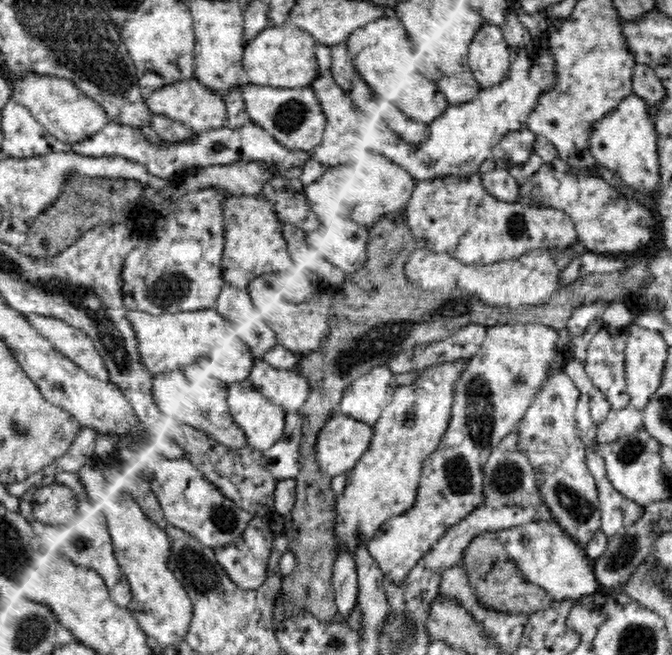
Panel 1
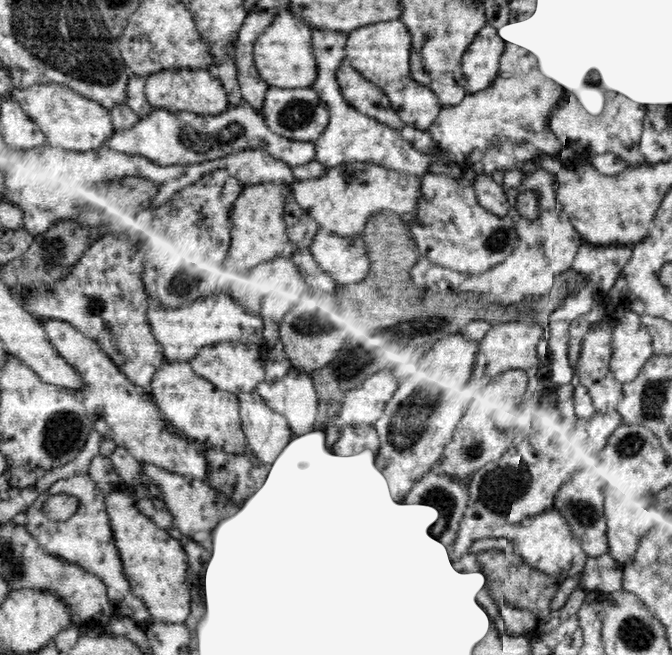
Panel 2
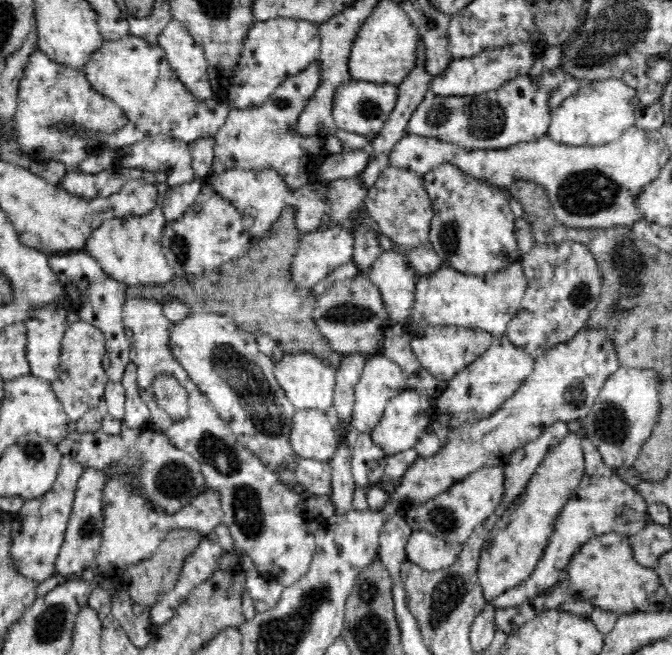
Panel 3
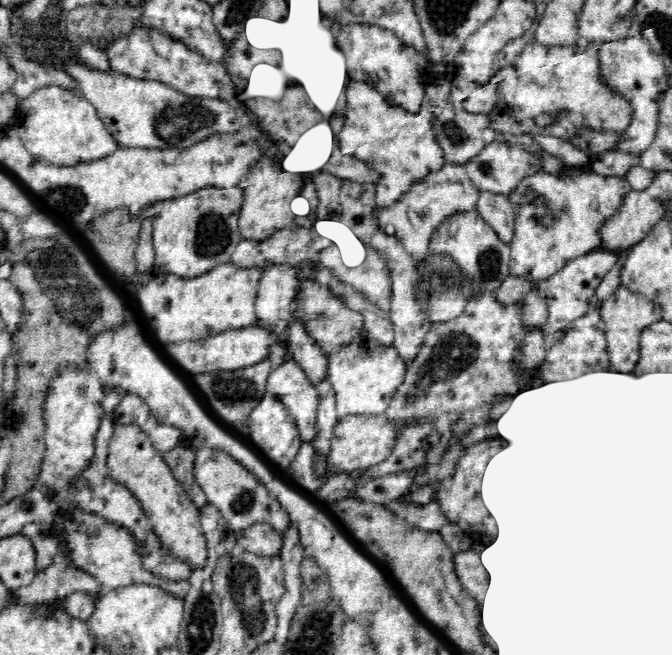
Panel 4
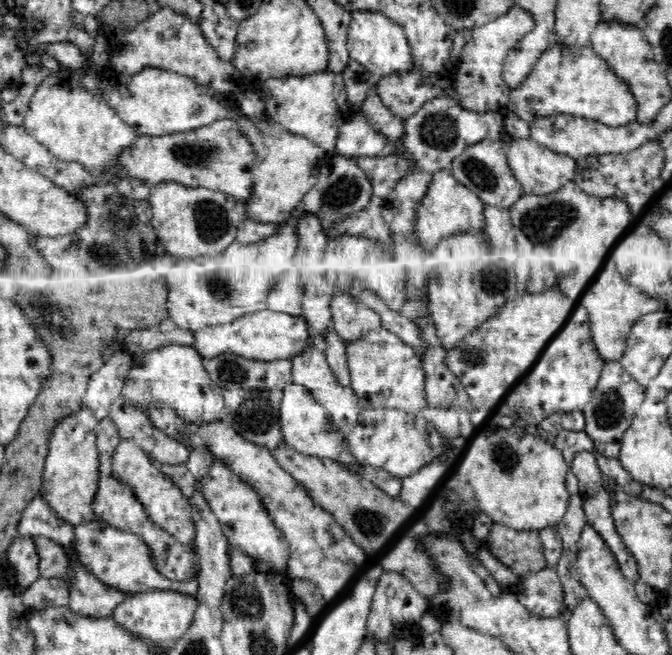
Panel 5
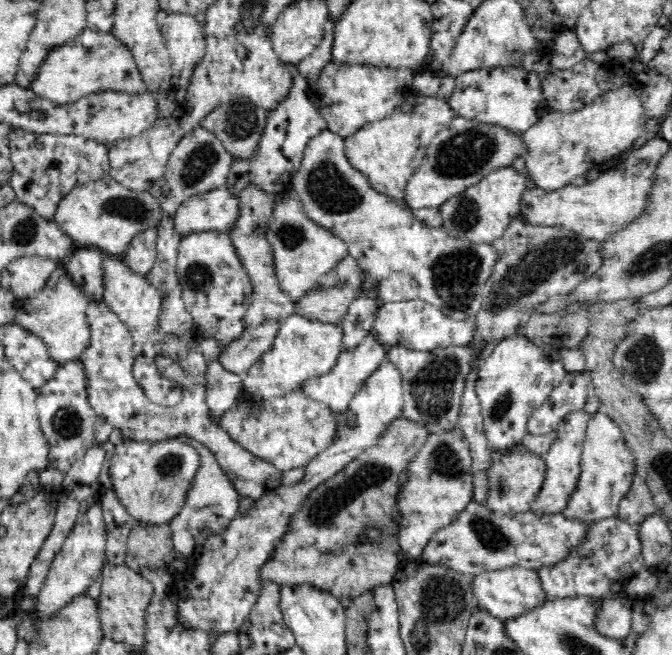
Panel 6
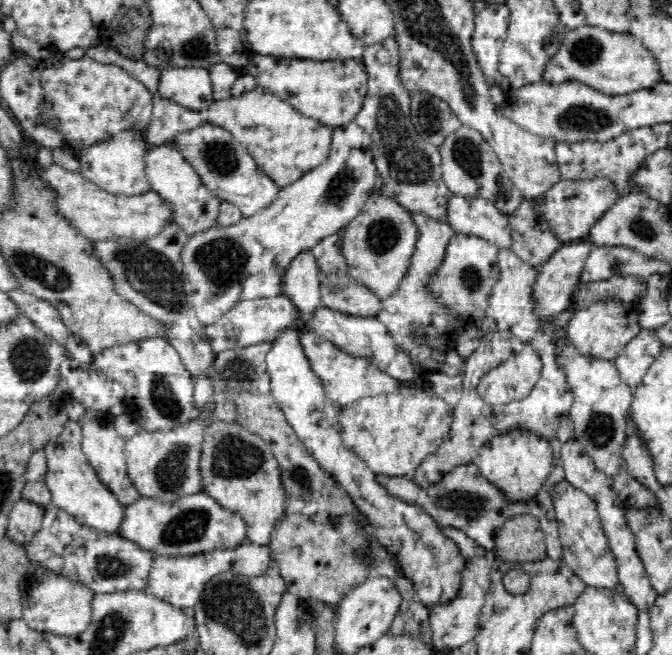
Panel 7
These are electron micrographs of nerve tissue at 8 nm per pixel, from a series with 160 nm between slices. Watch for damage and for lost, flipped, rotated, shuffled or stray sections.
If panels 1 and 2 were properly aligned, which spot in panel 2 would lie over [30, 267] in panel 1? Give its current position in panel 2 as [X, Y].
[36, 273]

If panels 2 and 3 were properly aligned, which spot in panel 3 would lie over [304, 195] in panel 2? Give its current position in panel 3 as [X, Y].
[362, 190]

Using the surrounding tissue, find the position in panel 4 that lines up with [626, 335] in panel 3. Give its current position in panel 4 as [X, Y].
[66, 319]

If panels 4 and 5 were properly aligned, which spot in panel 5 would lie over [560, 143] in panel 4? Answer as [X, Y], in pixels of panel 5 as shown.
[560, 150]

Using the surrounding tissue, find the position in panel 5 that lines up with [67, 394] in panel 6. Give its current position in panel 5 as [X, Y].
[603, 388]

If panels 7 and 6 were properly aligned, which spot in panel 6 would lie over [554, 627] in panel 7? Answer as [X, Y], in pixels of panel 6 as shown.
[117, 627]

